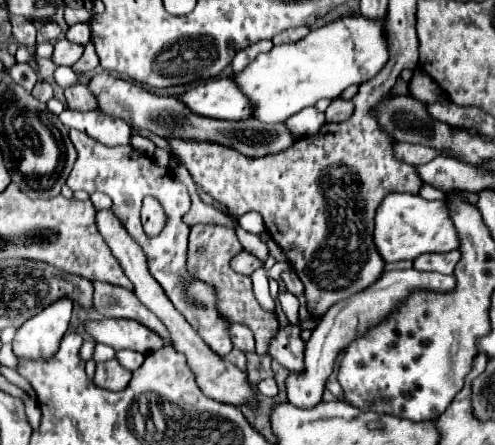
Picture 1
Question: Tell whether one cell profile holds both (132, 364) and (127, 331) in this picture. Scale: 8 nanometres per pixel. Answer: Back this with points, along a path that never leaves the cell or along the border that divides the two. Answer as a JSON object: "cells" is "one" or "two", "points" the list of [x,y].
{"cells":"two","points":[[117,351],[128,349],[135,350],[136,352],[141,352],[142,354],[146,355]]}

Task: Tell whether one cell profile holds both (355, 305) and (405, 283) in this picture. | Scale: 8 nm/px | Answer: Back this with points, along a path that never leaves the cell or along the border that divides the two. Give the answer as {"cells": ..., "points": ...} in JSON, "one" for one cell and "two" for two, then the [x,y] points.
{"cells":"one","points":[[380,295]]}

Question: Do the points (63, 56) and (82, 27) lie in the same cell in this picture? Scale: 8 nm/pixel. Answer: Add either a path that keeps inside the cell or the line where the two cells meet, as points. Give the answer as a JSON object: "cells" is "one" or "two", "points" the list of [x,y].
{"cells":"two","points":[[64,36],[68,40],[70,40],[70,42],[85,47]]}

